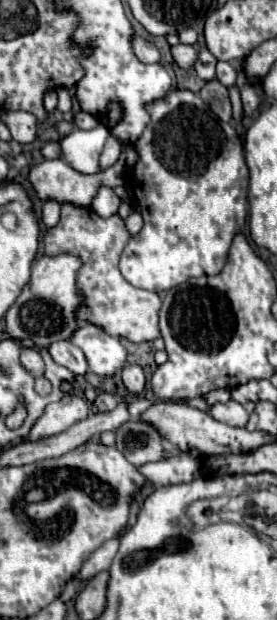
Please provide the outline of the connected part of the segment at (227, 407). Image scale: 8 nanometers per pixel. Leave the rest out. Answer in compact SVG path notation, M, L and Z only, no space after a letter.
M230 399L228 403L214 403L208 409L208 415L212 415L216 421L222 421L230 427L244 427L248 419L248 413L244 411L244 407L234 399Z

